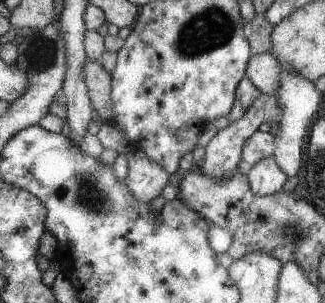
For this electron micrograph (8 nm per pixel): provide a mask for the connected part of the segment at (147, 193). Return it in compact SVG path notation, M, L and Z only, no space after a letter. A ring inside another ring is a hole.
M129 149L126 156L128 162L124 180L126 190L136 202L149 204L161 194L174 176L165 172L160 164L144 158L138 150Z

